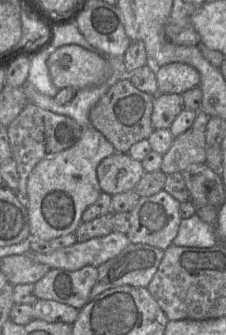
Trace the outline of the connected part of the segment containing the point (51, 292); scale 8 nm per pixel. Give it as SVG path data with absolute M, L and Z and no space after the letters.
M85 266L79 270L51 269L34 284L39 300L54 300L79 311L90 301L90 292L97 281L98 269Z

